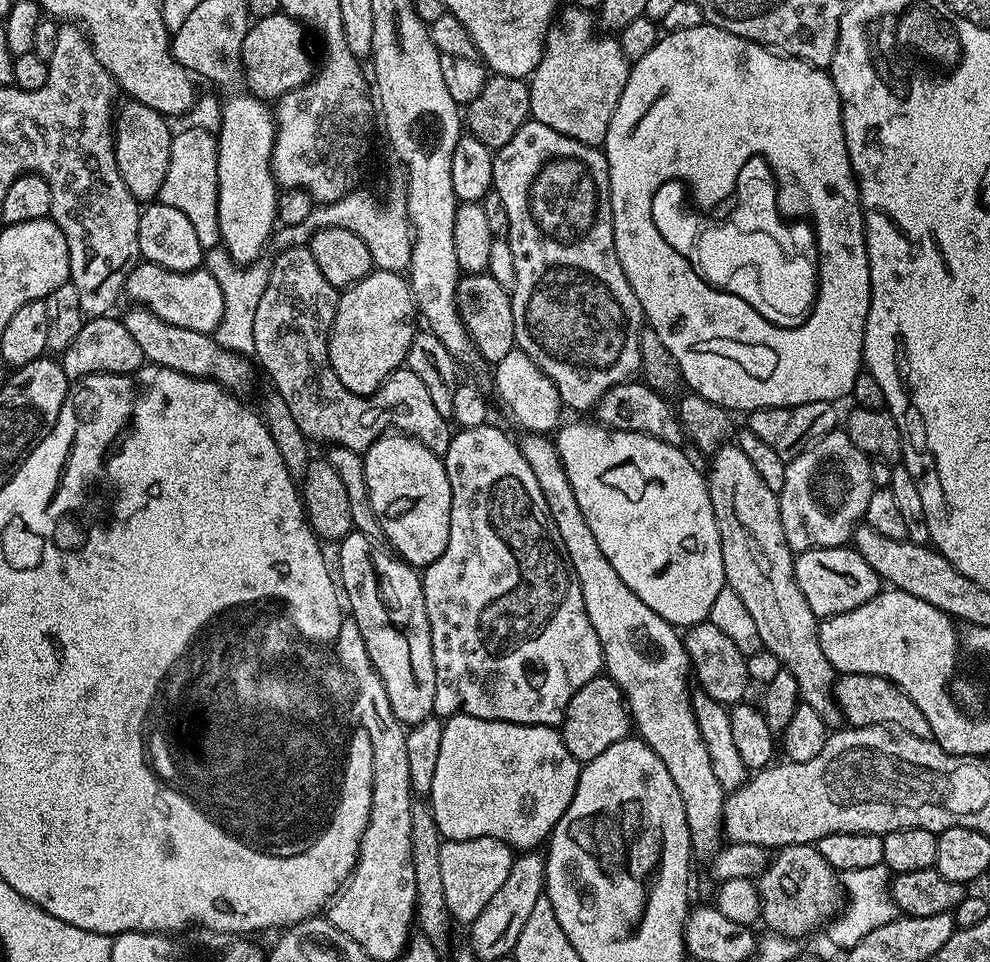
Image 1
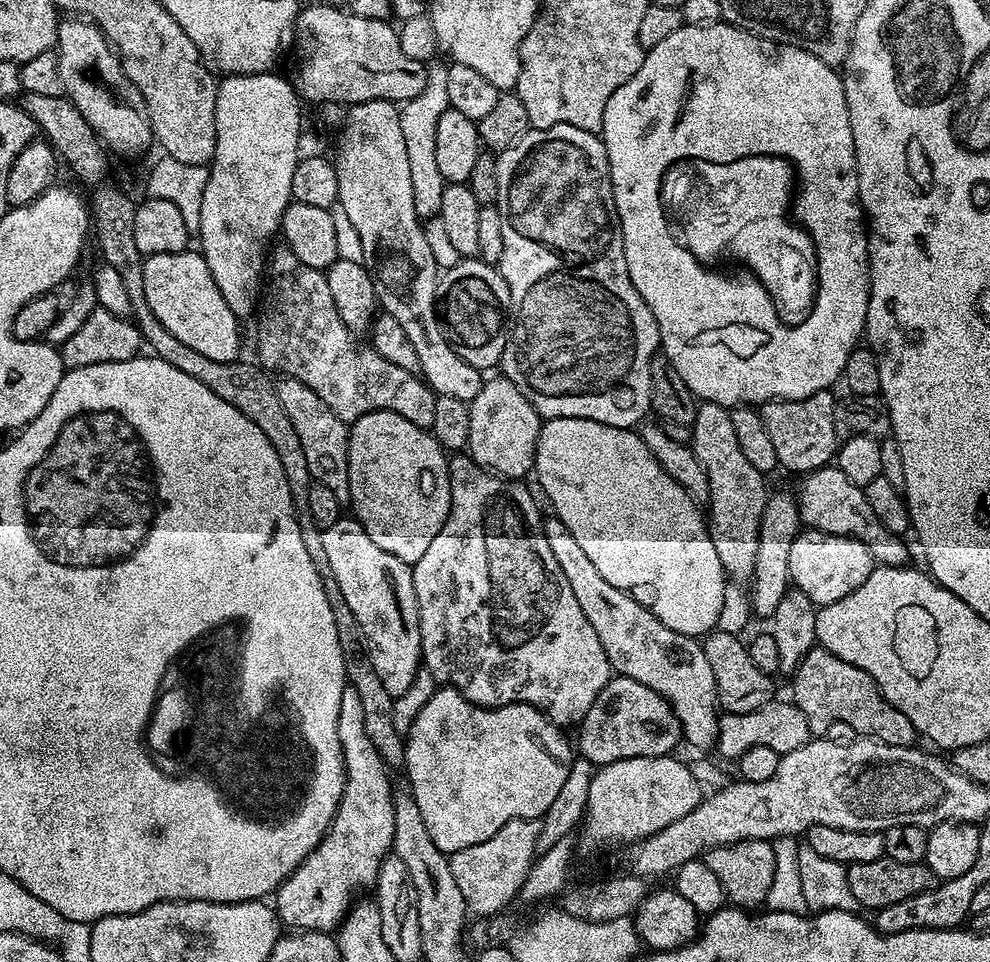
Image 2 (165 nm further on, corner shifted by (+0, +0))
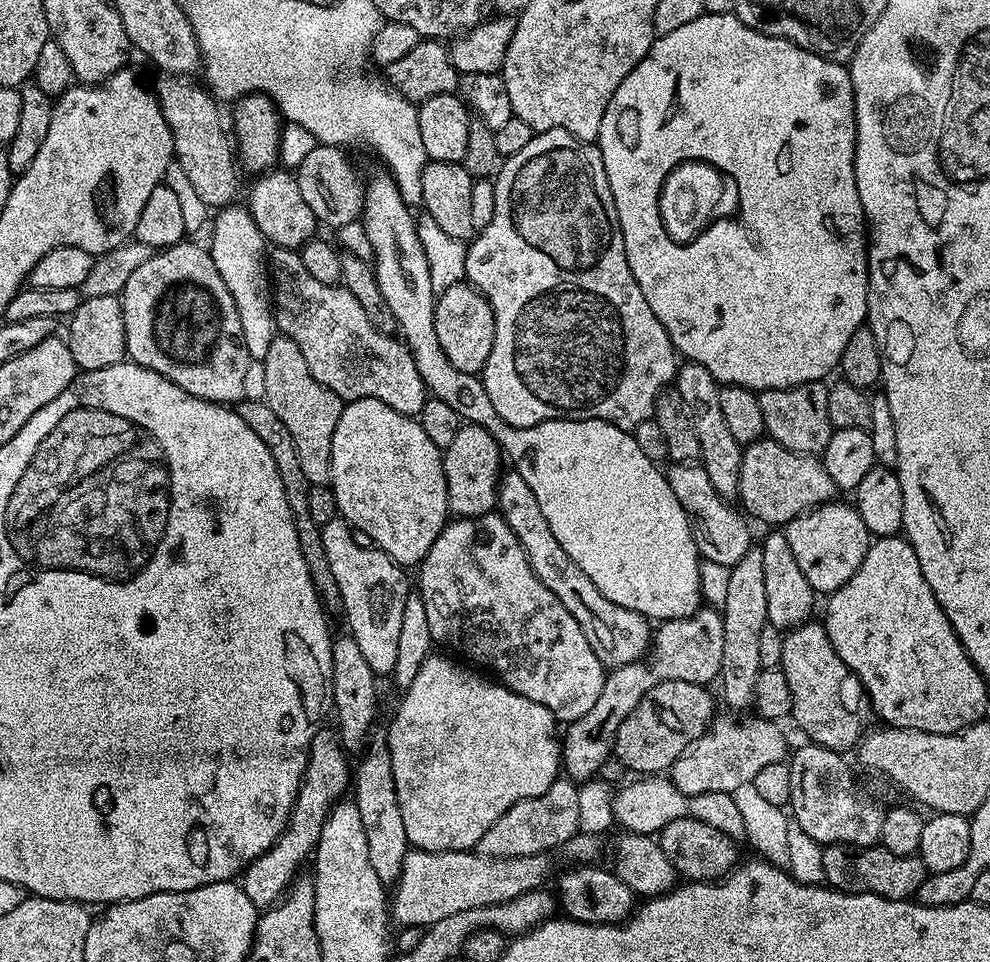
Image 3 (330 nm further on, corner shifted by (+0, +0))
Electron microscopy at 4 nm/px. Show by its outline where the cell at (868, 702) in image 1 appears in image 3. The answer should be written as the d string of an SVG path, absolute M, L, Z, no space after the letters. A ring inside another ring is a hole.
M805 622L784 636L778 667L786 674L786 682L790 686L791 719L796 720L811 743L844 754L847 748L857 747L860 737L873 723L872 703L858 677L849 670L846 662L842 662L842 658L838 658L823 623L812 623Z

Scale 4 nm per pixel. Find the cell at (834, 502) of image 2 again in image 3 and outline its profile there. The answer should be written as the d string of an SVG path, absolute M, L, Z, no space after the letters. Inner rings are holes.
M771 438L755 440L743 449L743 454L738 500L744 503L743 511L753 521L772 524L768 526L787 526L795 516L803 516L837 495L837 486L830 474L826 474L823 459L786 450L786 446Z

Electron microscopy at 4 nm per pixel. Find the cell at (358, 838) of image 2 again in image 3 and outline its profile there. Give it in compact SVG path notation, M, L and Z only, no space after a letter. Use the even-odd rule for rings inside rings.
M322 726L318 729L312 739L312 745L308 747L308 765L283 834L261 856L250 861L239 877L238 883L243 888L246 898L250 898L250 902L258 910L272 907L288 891L290 885L297 879L296 871L307 860L309 863L310 857L315 853L324 819L337 801L343 797L340 795L343 792L345 795L349 791L350 756L339 735L331 727L329 728Z

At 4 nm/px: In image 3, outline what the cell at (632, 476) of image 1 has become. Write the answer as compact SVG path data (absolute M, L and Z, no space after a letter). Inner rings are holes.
M381 174L367 181L362 223L366 238L370 238L378 290L382 290L382 298L386 298L386 306L396 320L399 335L411 350L418 374L422 374L429 393L446 402L450 409L457 412L461 421L481 424L489 434L495 436L507 459L508 456L512 459L511 467L522 474L526 486L530 486L534 498L538 498L542 518L546 518L546 526L550 526L554 538L558 538L558 546L570 554L577 566L586 570L586 578L590 578L590 582L594 582L594 586L598 586L598 590L602 590L610 602L626 606L626 610L634 610L652 622L693 616L702 604L698 578L702 557L696 550L686 510L682 510L682 502L674 498L674 490L670 490L670 482L661 465L642 454L641 447L629 429L619 428L610 422L547 420L529 428L512 428L505 420L498 418L498 414L488 406L483 379L471 372L458 370L458 366L454 366L440 348L438 334L434 330L438 296L431 286L430 266L427 265L422 242L416 233L413 209L402 202L402 194L398 194L398 186L391 176Z

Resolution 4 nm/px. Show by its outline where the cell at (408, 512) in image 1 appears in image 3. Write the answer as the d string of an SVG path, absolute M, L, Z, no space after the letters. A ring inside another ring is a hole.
M374 398L345 403L338 418L338 430L334 430L330 487L336 499L337 513L361 537L369 536L364 538L401 566L419 565L450 519L441 448L430 440L419 419L404 416L386 406L386 402Z

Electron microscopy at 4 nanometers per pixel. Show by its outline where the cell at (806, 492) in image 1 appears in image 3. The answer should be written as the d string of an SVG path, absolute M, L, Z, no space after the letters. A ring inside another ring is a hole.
M753 546L736 564L730 567L730 583L726 593L726 602L722 609L724 618L724 637L722 638L722 666L718 684L724 687L724 700L732 708L753 707L752 695L761 674L760 659L758 658L758 638L762 638L762 630L769 627L766 614L766 577L762 566L762 554L759 547Z

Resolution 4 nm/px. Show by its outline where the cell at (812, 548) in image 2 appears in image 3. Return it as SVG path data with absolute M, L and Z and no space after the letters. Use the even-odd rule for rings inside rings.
M836 503L819 504L803 516L795 516L783 529L794 559L802 574L806 574L806 582L810 582L813 592L817 594L831 594L846 586L868 553L870 534L866 530L866 522L862 522L851 503Z

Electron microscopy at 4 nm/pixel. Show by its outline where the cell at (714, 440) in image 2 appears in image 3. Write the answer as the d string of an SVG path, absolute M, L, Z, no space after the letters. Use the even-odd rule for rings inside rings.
M690 360L677 367L674 386L678 394L682 394L682 399L690 410L690 422L694 422L694 434L698 434L699 463L706 470L706 475L710 477L710 482L720 496L729 502L735 501L740 491L740 467L744 454L741 444L726 427L726 418L722 418L721 385L714 378L714 374L706 370L706 366Z

